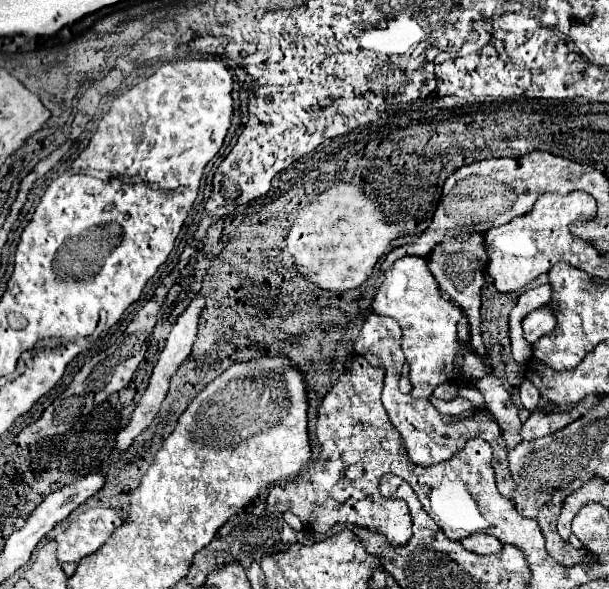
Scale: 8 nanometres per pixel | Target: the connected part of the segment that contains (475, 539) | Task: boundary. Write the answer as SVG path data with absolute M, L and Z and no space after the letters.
M475 533L471 537L465 537L463 541L463 547L471 553L479 553L479 555L491 555L491 553L499 553L501 551L501 541L491 537L491 535L485 535L485 533Z

